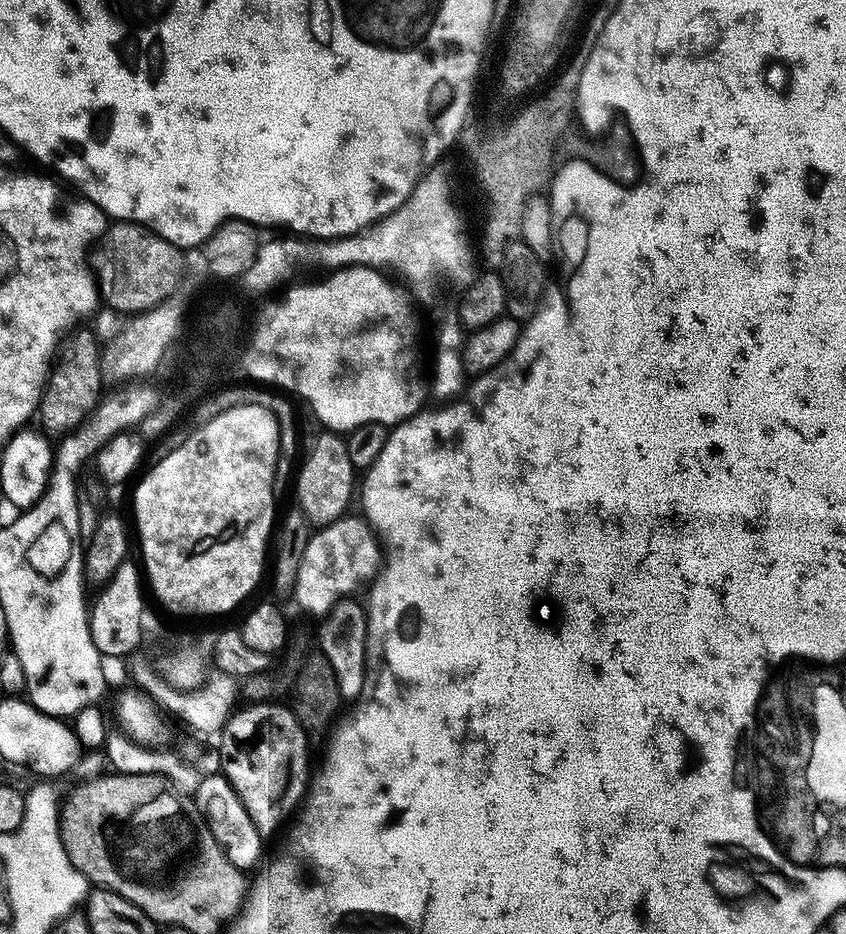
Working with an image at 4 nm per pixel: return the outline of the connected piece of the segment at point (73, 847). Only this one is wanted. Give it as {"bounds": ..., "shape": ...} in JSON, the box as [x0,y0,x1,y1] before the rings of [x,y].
{"bounds":[60,773,165,898],"shape":[[[138,773],[130,775],[111,774],[100,776],[97,780],[88,780],[80,784],[63,801],[60,812],[60,837],[66,854],[77,870],[87,878],[89,885],[97,888],[108,888],[114,894],[126,898],[128,886],[118,880],[108,858],[104,854],[104,844],[100,838],[100,822],[108,814],[124,814],[124,808],[134,808],[146,798],[154,798],[162,788],[165,777],[155,773]]]}

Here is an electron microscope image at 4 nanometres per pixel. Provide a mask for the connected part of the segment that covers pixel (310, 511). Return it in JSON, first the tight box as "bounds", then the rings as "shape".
{"bounds":[294,430,354,526],"shape":[[[331,430],[321,431],[321,436],[312,444],[312,449],[308,452],[308,457],[304,460],[304,465],[299,465],[298,471],[294,476],[294,488],[296,484],[296,500],[301,512],[308,515],[309,521],[313,525],[323,526],[333,524],[335,520],[339,520],[341,516],[349,511],[348,503],[354,500],[354,488],[352,492],[352,475],[354,469],[350,462],[350,454],[348,453],[348,441],[339,432]]]}

